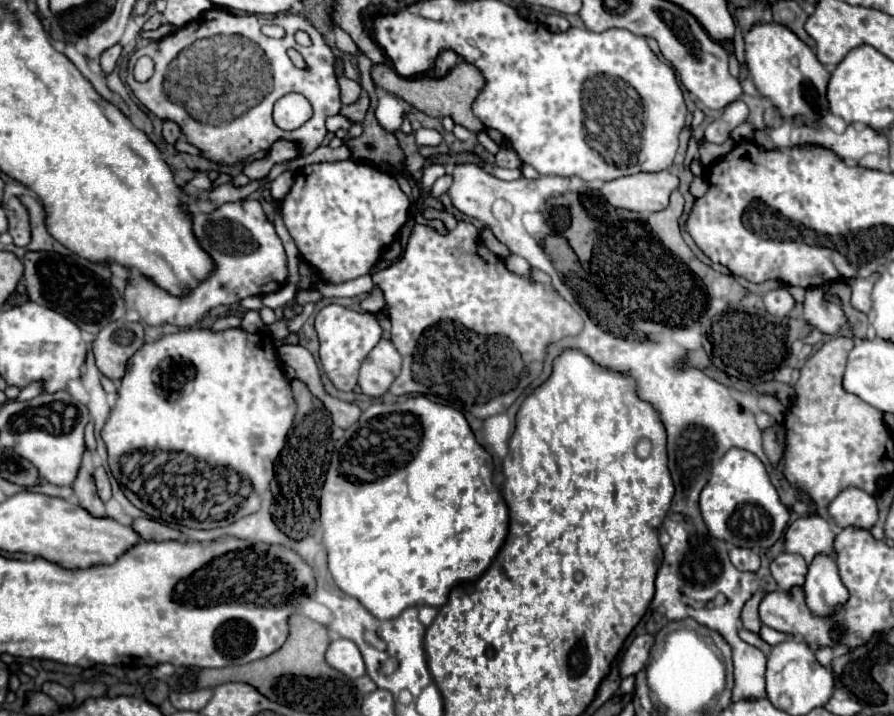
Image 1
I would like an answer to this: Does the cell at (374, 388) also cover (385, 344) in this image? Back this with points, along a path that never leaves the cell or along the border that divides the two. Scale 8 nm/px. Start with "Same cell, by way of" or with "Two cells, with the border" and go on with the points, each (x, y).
Same cell, by way of (367, 384)

